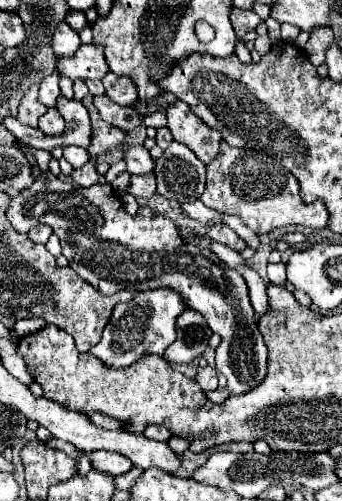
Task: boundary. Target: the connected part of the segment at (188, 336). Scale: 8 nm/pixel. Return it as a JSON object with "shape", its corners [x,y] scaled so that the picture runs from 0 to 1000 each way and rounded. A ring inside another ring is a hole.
{"shape":[[[544,617],[520,633],[515,665],[520,665],[515,681],[480,705],[485,721],[550,729],[567,713],[591,709],[596,697],[608,693],[614,653],[573,617]]]}

